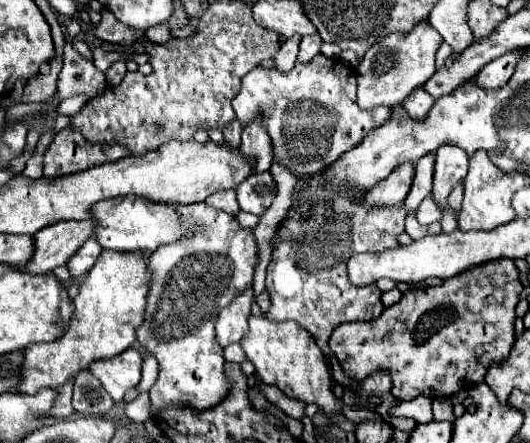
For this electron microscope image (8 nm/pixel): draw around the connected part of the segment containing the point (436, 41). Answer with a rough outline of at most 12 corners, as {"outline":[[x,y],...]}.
{"outline":[[420,21],[358,65],[358,105],[394,107],[436,71],[442,35]]}

